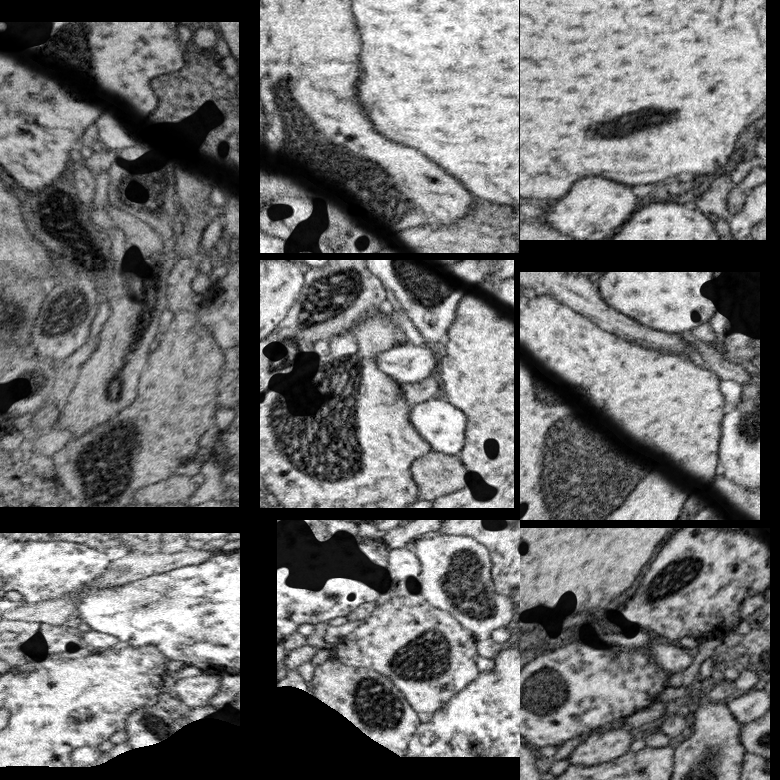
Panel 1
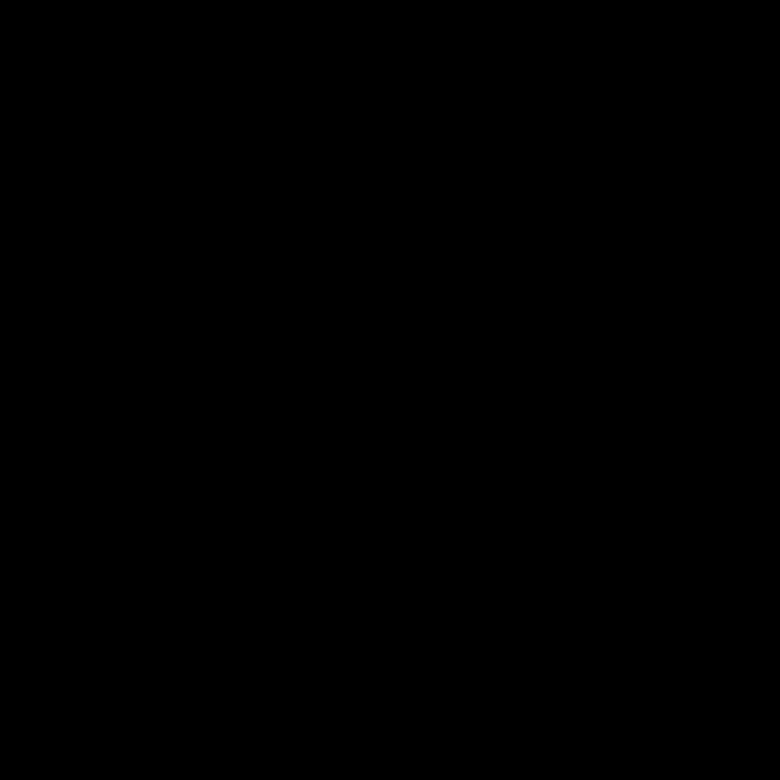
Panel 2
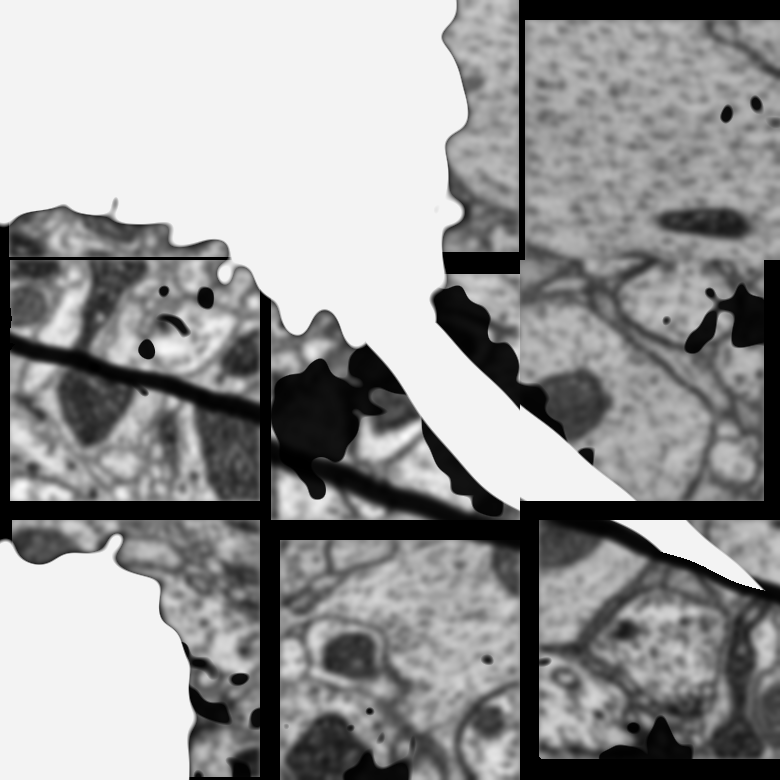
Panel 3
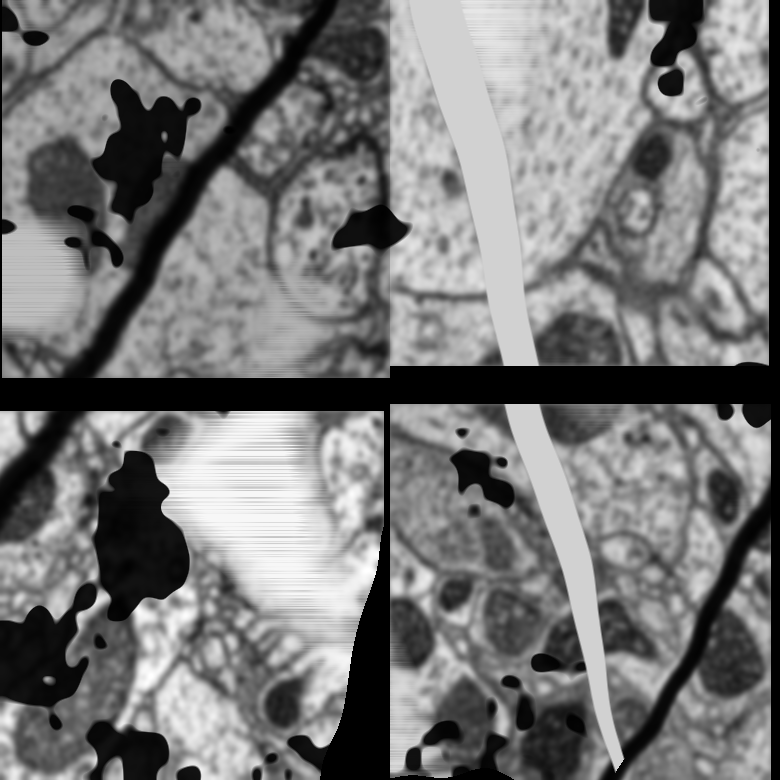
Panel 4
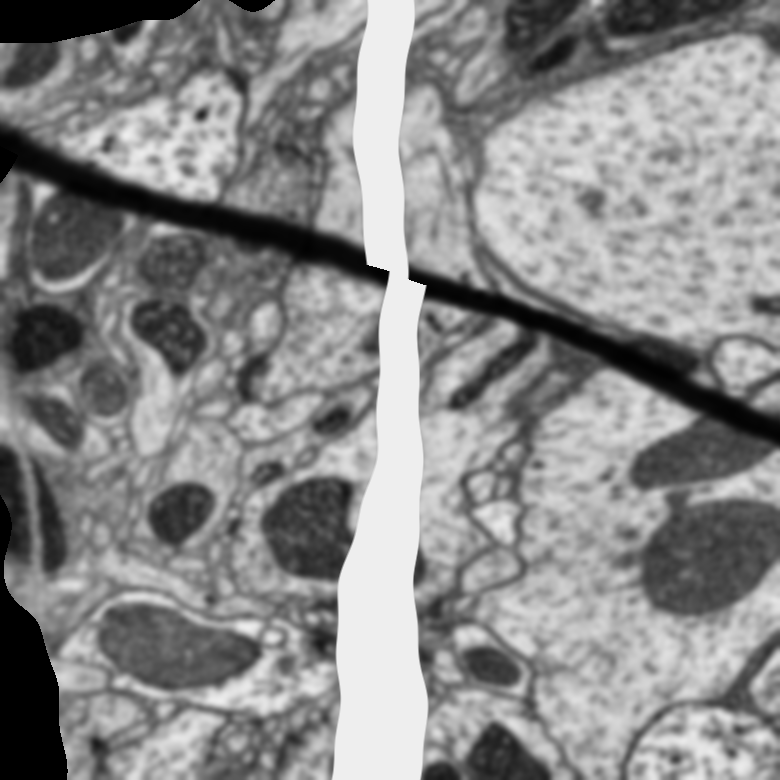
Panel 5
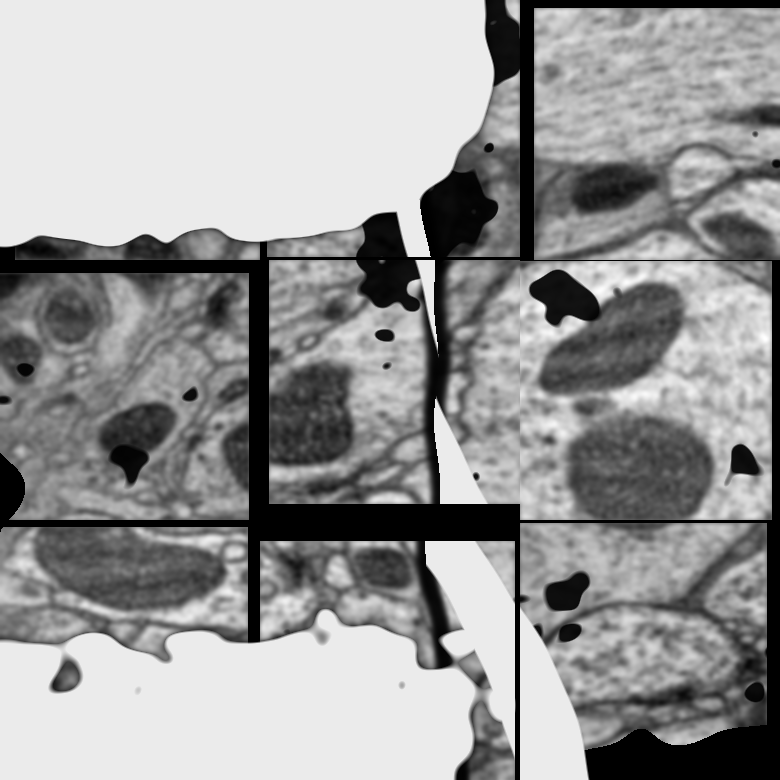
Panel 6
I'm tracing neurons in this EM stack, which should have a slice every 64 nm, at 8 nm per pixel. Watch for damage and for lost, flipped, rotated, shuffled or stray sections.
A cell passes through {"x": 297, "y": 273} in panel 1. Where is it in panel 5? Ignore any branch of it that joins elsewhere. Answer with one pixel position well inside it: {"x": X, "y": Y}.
{"x": 255, "y": 424}

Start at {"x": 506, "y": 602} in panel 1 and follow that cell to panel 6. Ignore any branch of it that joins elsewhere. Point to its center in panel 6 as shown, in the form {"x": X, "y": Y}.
{"x": 380, "y": 562}

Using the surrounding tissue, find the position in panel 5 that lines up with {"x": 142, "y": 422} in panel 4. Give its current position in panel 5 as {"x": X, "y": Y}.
{"x": 506, "y": 645}

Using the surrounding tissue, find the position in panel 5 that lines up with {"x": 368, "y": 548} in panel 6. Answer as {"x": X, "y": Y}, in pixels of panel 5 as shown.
{"x": 469, "y": 644}

